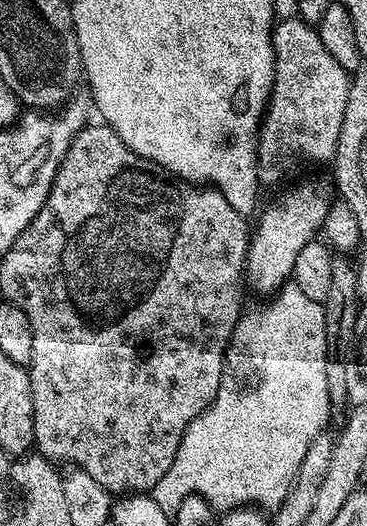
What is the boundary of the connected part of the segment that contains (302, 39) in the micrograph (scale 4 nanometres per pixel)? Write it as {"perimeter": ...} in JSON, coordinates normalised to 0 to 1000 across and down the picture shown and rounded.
{"perimeter":[[[815,34],[768,38],[741,57],[752,112],[747,156],[698,270],[698,308],[719,354],[771,352],[798,340],[793,335],[815,319],[907,302],[956,167],[951,137],[910,118],[888,87],[877,87],[872,63],[853,48]]]}

